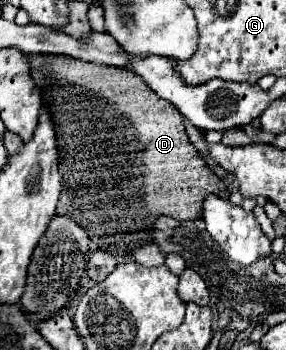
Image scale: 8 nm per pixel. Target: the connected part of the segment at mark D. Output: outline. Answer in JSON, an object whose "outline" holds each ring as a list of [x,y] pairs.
{"outline":[[[34,54],[26,56],[30,76],[40,86],[44,108],[52,114],[52,82],[54,78],[54,130],[58,142],[58,160],[62,174],[62,194],[56,214],[78,218],[90,240],[110,254],[122,254],[150,242],[150,228],[158,214],[172,216],[174,220],[194,220],[202,214],[202,200],[208,194],[220,194],[218,176],[206,166],[190,144],[184,118],[178,108],[164,98],[158,98],[146,82],[132,74],[106,64],[88,64],[70,56]]]}

